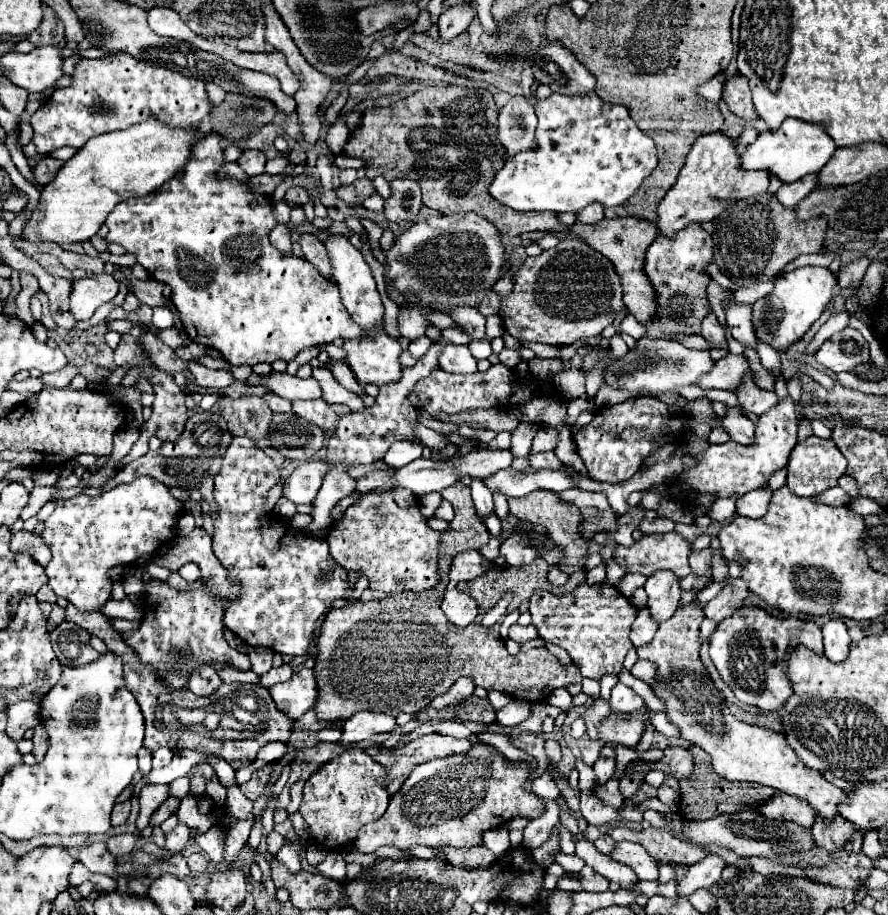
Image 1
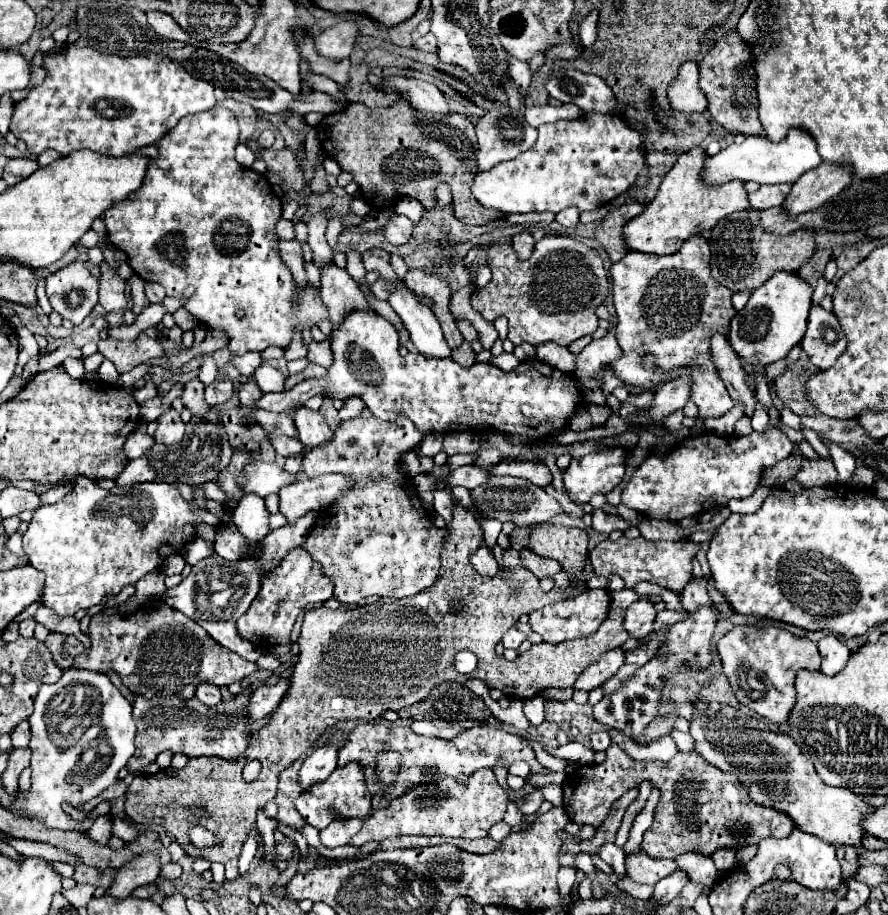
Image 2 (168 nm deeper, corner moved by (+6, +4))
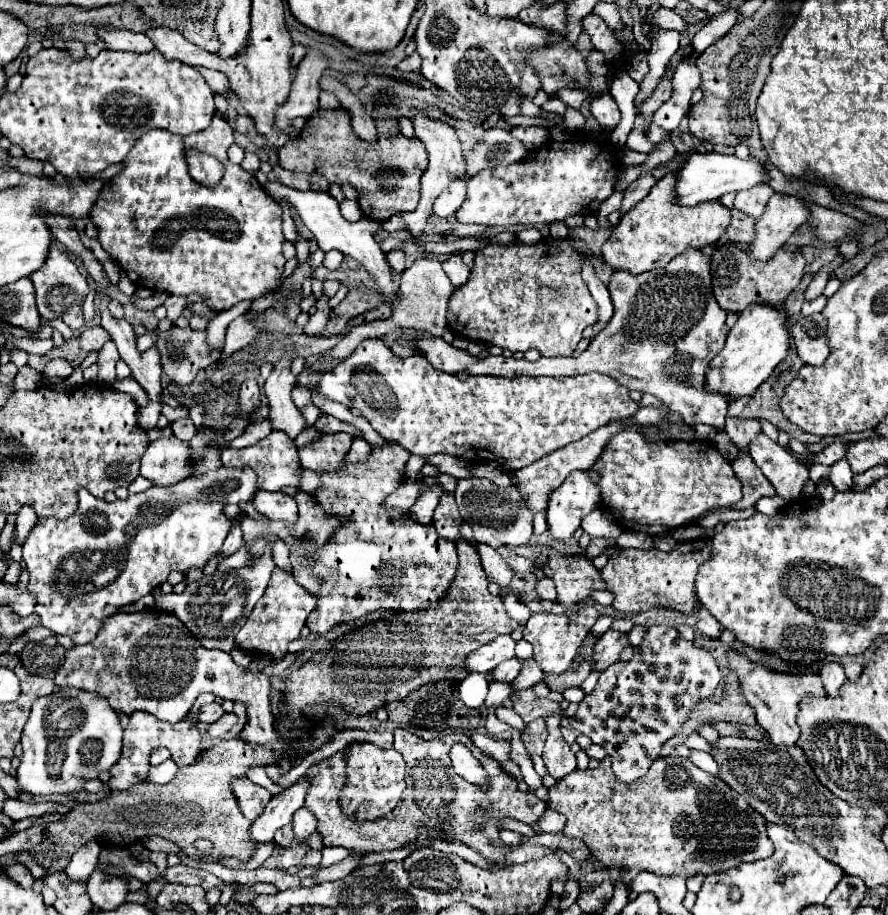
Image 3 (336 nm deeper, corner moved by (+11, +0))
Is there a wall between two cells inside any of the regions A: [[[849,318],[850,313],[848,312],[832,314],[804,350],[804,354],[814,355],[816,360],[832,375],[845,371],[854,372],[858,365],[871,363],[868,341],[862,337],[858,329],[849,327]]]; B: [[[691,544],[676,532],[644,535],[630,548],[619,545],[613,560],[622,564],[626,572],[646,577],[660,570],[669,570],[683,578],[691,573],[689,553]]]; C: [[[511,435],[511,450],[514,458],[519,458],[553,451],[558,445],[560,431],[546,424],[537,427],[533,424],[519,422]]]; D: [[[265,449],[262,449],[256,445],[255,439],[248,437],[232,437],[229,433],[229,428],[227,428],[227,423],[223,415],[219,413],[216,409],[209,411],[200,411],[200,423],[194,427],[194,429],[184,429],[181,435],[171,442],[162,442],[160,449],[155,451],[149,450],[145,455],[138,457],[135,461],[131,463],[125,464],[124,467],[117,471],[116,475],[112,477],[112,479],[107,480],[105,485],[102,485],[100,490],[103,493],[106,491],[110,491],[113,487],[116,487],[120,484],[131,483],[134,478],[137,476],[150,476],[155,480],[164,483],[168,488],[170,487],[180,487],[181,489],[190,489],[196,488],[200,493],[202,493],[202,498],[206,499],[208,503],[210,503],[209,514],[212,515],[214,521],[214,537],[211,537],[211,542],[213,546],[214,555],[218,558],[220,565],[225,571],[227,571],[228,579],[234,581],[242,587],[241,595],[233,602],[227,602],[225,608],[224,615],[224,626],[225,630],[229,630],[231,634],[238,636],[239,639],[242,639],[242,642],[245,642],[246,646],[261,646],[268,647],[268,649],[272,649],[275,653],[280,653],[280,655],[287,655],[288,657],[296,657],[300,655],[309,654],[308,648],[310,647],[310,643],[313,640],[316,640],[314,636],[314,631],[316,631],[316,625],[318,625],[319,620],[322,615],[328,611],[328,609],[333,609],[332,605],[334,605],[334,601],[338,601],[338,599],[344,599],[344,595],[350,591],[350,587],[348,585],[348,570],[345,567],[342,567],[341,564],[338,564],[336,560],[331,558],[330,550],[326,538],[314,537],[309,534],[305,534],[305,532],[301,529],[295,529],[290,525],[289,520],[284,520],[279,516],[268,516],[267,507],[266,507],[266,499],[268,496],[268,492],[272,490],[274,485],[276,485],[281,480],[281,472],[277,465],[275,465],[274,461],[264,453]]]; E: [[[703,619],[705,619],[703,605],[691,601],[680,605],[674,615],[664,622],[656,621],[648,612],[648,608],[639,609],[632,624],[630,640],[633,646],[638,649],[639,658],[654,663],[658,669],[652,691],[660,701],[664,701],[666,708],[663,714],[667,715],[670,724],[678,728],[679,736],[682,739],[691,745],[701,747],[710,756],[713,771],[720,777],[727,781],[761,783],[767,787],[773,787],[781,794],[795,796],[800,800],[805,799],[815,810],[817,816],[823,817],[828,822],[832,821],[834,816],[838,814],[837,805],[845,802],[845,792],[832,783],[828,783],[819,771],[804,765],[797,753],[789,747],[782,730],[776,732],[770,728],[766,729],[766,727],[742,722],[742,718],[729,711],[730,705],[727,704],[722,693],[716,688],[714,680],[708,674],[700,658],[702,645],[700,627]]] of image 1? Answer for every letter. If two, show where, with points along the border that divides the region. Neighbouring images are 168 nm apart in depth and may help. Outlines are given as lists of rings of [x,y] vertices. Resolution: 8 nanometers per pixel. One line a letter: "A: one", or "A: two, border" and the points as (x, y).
A: two, border (848, 327), (846, 326), (842, 330), (834, 332), (815, 351), (814, 355)
B: one
C: two, border (538, 427), (535, 434), (529, 440), (529, 455)
D: two, border (232, 437), (222, 456), (221, 467), (212, 479), (212, 498), (215, 506), (212, 515)
E: two, border (659, 622), (653, 636), (645, 644), (637, 648)

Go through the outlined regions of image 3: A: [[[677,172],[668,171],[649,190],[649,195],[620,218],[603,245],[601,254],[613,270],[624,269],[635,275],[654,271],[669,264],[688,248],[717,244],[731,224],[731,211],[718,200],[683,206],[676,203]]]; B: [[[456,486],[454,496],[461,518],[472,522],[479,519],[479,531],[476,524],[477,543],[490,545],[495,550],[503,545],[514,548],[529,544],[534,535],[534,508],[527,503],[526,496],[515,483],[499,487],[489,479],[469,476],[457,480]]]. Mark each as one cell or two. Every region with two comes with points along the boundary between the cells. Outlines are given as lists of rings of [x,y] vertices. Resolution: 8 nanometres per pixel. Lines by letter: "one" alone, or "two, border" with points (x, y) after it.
A: one
B: one

